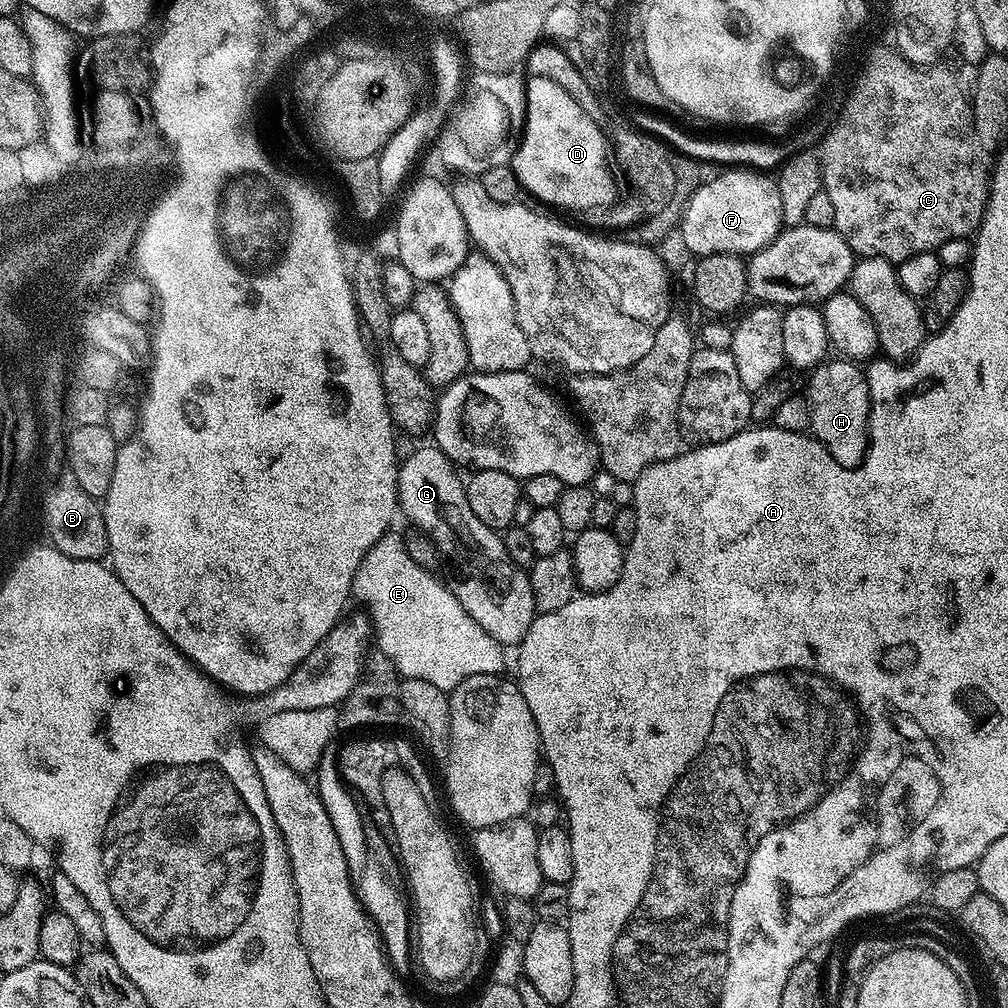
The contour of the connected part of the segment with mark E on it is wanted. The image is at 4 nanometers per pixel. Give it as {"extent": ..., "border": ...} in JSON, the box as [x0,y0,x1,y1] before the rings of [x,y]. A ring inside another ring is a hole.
{"extent":[352,530,505,693],"border":[[[389,530],[374,542],[374,546],[370,546],[362,558],[354,574],[352,596],[355,603],[357,600],[365,608],[361,609],[366,613],[373,633],[392,644],[392,665],[401,677],[422,678],[422,682],[430,682],[430,686],[438,686],[442,691],[451,693],[453,688],[474,674],[497,675],[504,664],[505,649],[497,640],[490,638],[490,634],[486,634],[486,630],[482,630],[482,626],[478,626],[478,622],[466,614],[466,610],[462,610],[451,587],[436,578],[433,573],[414,563],[410,554],[406,554],[403,535],[399,531]]]}

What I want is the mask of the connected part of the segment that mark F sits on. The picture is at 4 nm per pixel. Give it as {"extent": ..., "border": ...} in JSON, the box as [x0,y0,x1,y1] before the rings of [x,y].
{"extent":[678,166,784,258],"border":[[[740,166],[722,172],[721,176],[701,183],[680,219],[678,237],[685,250],[693,252],[696,258],[708,255],[747,257],[759,248],[765,248],[784,224],[782,198],[778,198],[778,186],[771,175]]]}

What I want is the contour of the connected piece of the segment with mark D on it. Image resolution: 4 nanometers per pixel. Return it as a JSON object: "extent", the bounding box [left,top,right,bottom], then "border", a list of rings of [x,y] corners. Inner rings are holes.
{"extent":[510,76,617,208],"border":[[[534,76],[527,81],[522,135],[520,149],[515,149],[510,161],[521,189],[552,208],[610,208],[617,203],[616,180],[608,169],[610,144],[605,129],[598,127],[590,114],[550,78]]]}

